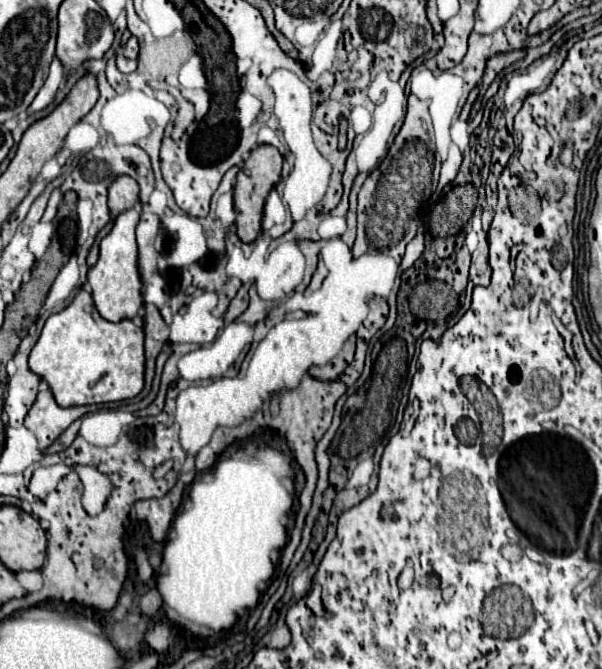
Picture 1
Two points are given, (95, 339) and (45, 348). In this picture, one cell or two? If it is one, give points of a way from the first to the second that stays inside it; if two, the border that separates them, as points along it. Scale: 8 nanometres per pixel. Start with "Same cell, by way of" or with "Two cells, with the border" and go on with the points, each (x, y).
Same cell, by way of (71, 337)

